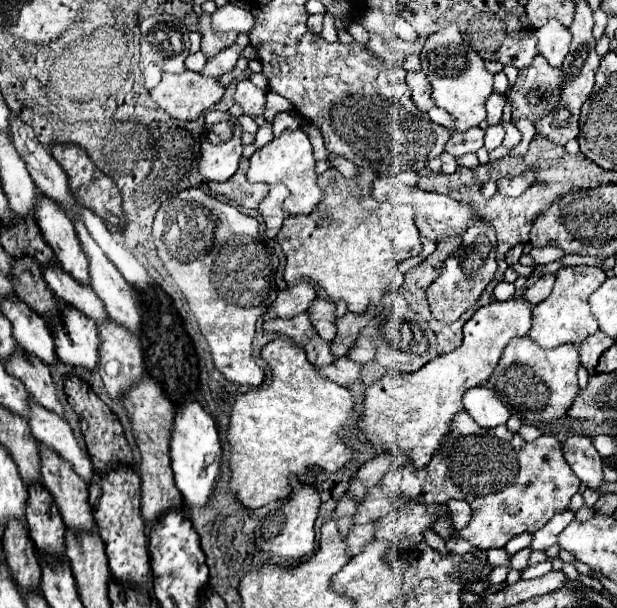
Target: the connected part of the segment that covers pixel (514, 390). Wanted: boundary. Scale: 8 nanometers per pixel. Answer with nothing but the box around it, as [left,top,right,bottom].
[488,338,580,424]

